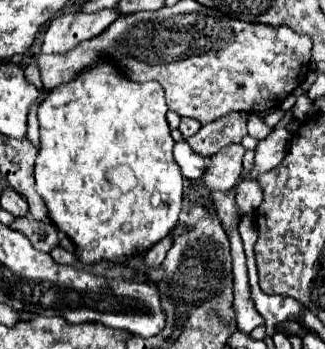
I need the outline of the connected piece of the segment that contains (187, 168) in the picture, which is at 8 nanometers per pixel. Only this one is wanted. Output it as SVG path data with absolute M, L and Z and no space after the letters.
M178 141L174 145L174 159L180 165L184 179L190 179L190 181L202 179L202 173L206 171L206 159L196 155L186 141Z

